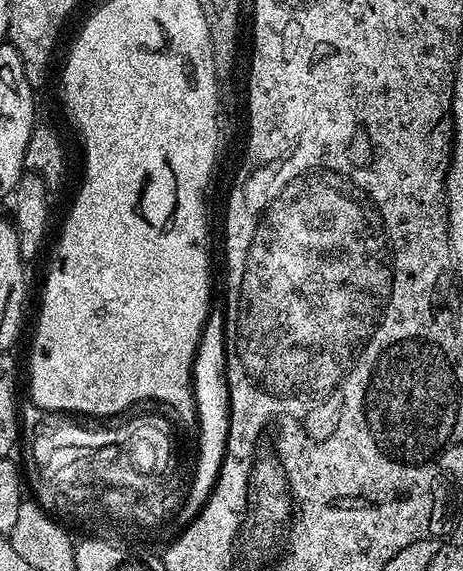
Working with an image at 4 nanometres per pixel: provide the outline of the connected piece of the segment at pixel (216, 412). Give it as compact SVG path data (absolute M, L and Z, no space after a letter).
M212 300L210 313L204 323L202 336L195 351L192 387L197 411L197 455L190 489L175 513L172 523L174 530L187 527L199 515L207 503L223 464L227 448L229 421L231 420L231 398L228 397L227 343L225 305L222 300Z

